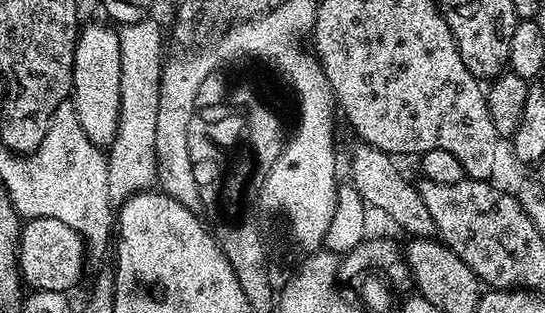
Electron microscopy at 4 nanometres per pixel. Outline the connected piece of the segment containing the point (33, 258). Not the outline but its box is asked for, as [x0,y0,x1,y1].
[17,216,87,291]

